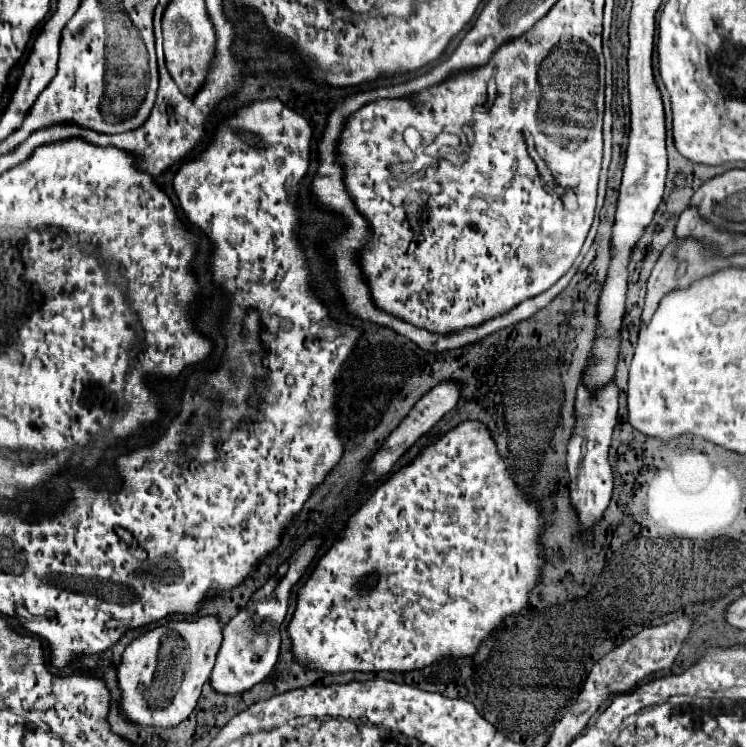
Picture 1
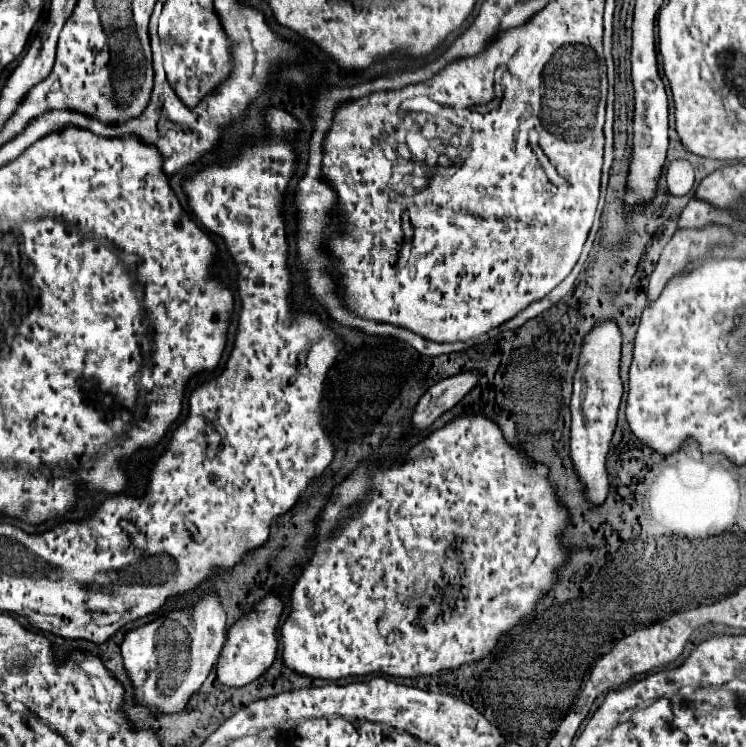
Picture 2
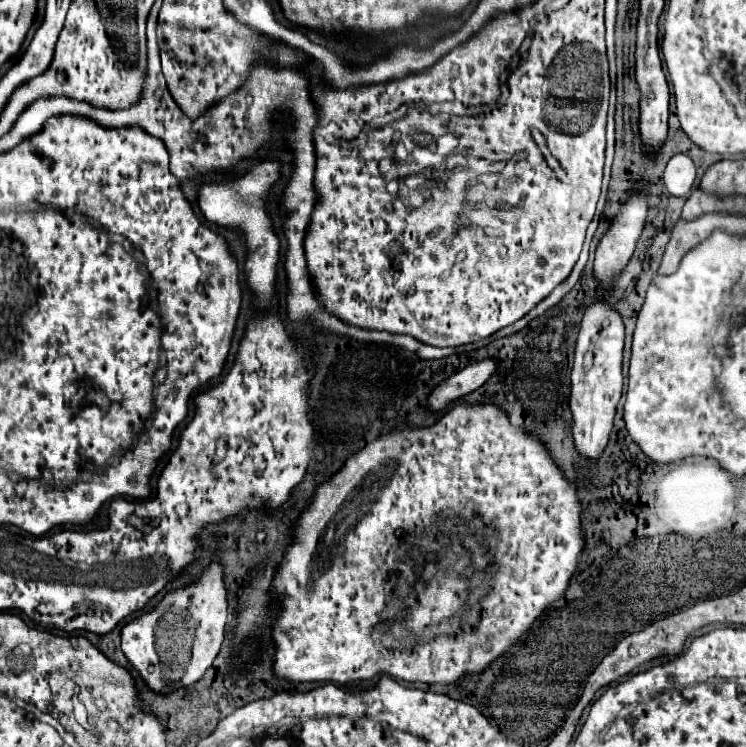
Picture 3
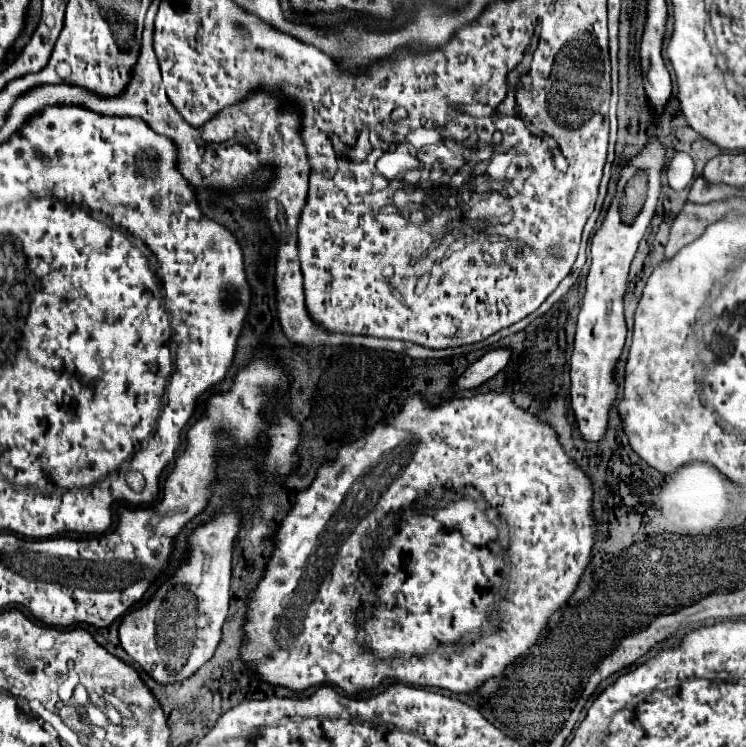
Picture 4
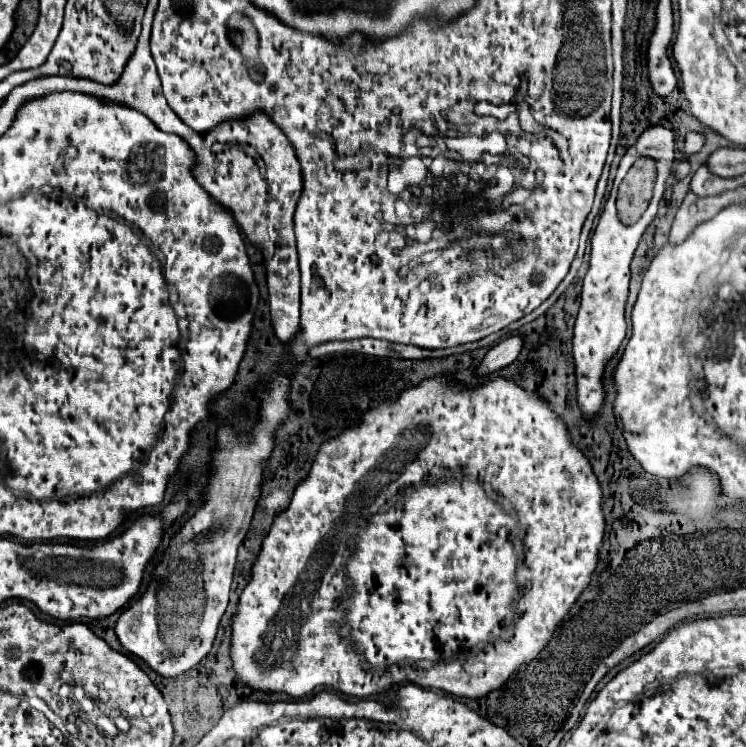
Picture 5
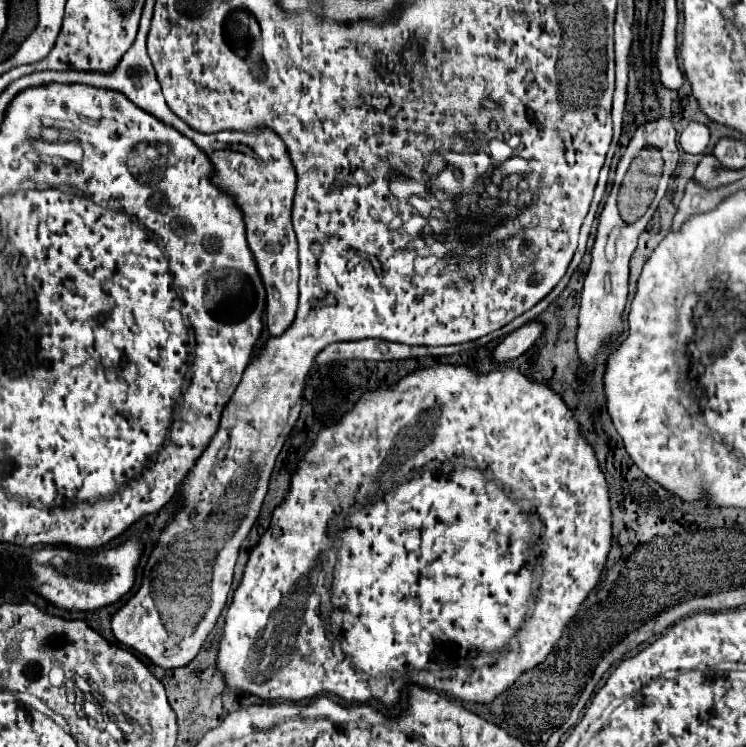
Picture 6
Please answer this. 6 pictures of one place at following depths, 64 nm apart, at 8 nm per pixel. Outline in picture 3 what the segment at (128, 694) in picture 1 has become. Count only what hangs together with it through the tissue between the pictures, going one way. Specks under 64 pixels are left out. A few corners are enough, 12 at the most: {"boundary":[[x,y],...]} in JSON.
{"boundary":[[222,568],[122,628],[152,692],[200,680],[224,640]]}

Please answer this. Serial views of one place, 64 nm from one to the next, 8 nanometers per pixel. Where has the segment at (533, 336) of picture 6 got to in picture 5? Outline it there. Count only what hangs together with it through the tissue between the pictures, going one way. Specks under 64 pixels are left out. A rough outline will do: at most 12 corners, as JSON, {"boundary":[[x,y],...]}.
{"boundary":[[508,336],[492,346],[476,376],[488,376],[512,364],[524,336]]}

